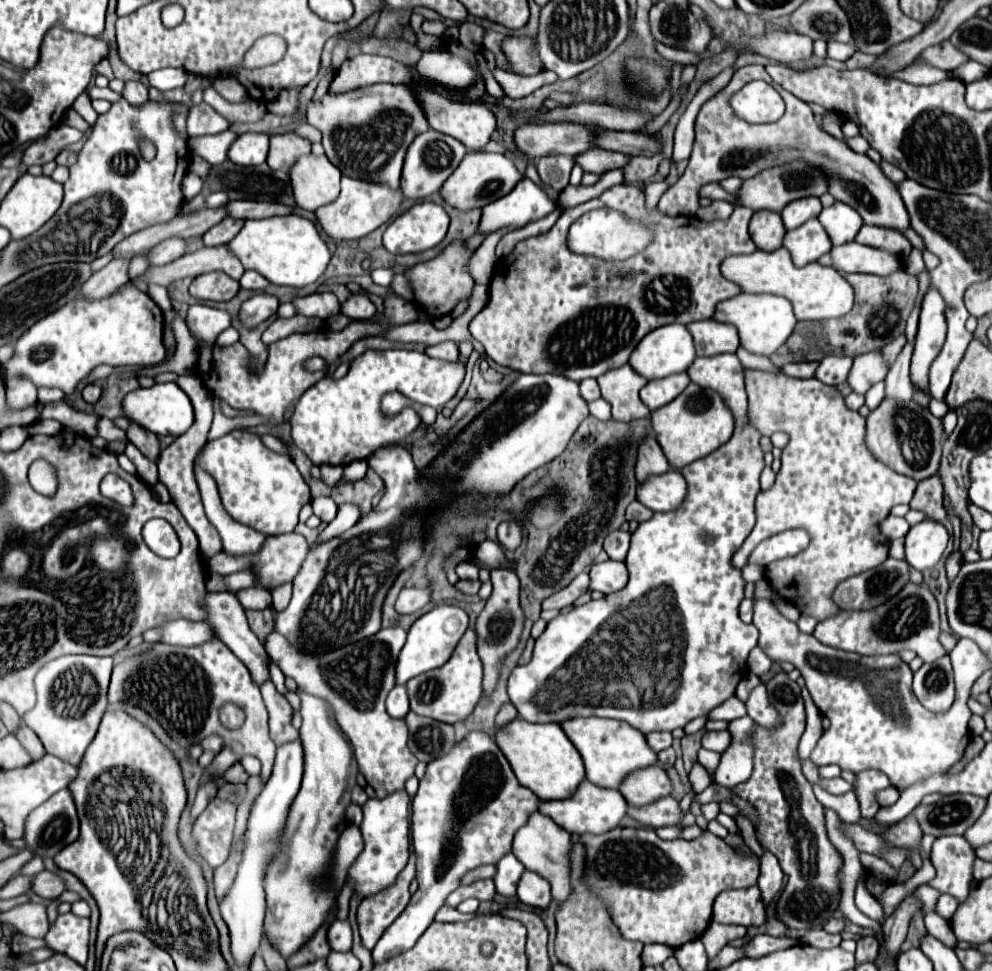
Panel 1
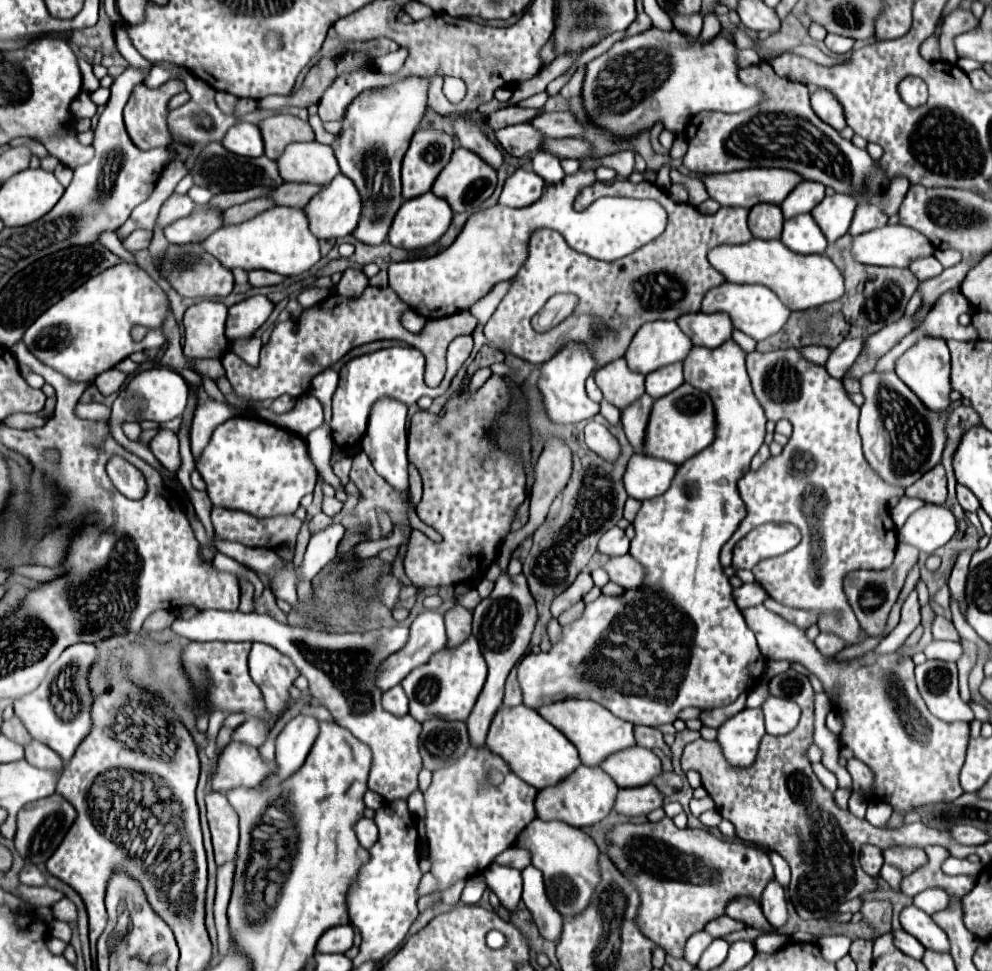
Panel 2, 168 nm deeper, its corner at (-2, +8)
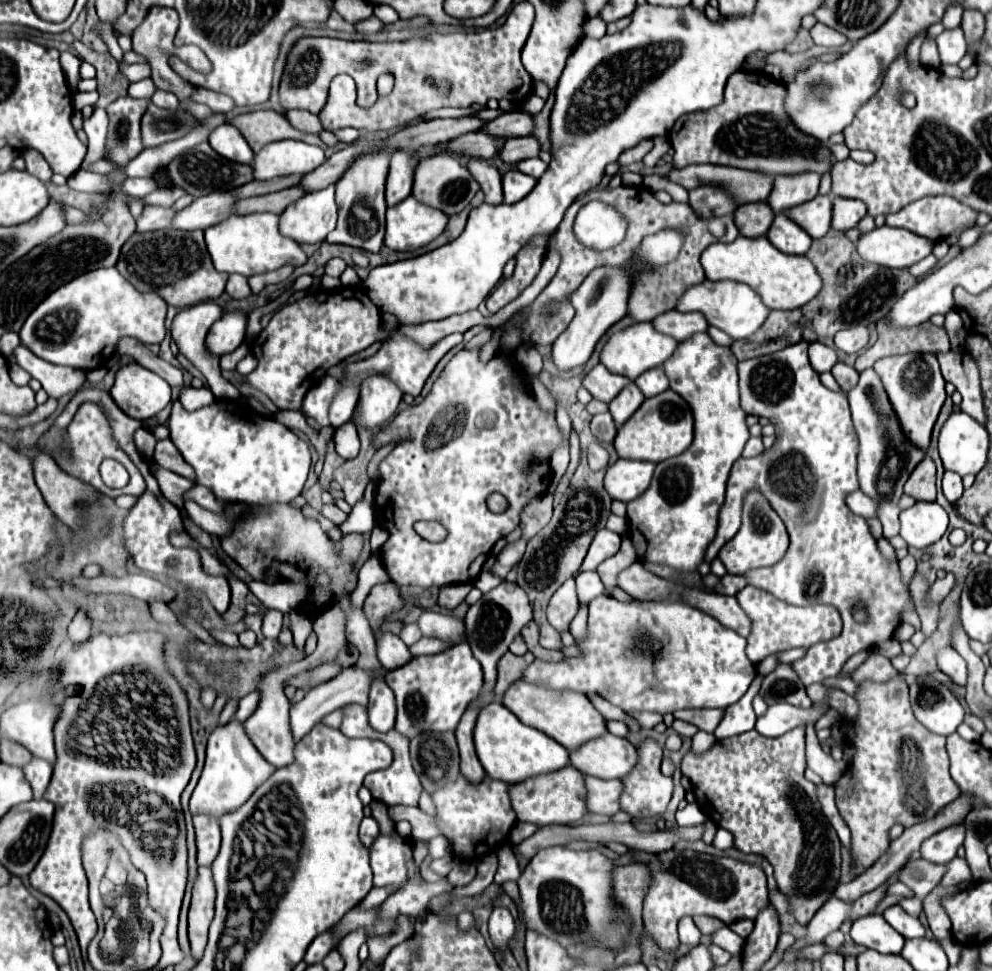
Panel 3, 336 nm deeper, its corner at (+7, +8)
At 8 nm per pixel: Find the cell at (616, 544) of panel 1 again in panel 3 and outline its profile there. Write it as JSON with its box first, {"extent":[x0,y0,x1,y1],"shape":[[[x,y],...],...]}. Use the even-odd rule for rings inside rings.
{"extent":[579,528,621,572],"shape":[[[603,528],[601,532],[597,532],[595,540],[591,542],[591,548],[589,548],[589,552],[587,552],[587,556],[585,556],[579,572],[597,570],[597,566],[603,560],[611,558],[619,550],[619,546],[621,546],[621,536],[615,534],[615,532],[611,532],[611,530],[607,530],[607,528]]]}

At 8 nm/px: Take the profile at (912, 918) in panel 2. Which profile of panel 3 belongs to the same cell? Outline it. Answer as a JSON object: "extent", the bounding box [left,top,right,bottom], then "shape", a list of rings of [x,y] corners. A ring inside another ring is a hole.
{"extent":[883,904,925,938],"shape":[[[899,904],[897,906],[889,906],[883,912],[883,918],[903,936],[903,938],[923,938],[925,936],[925,928],[921,926],[921,922],[913,916],[909,916]]]}

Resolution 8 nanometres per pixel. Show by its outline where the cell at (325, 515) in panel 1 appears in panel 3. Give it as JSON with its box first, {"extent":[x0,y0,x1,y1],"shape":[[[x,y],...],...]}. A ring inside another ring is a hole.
{"extent":[321,506,347,526],"shape":[[[323,506],[321,512],[323,512],[323,516],[329,518],[335,526],[341,526],[341,524],[347,520],[347,514],[341,512],[337,506]]]}

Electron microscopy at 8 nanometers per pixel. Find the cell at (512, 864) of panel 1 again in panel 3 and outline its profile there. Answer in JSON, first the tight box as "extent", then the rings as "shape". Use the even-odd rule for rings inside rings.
{"extent":[489,908,515,952],"shape":[[[495,908],[489,918],[489,936],[497,952],[509,948],[511,938],[515,936],[515,920],[511,918],[507,908]]]}

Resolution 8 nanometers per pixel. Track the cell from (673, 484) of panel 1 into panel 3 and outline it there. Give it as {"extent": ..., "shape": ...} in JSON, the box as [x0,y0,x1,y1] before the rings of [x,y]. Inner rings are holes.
{"extent":[603,458,655,502],"shape":[[[619,458],[615,464],[607,468],[603,486],[613,500],[629,502],[649,488],[653,470],[655,470],[653,462],[635,462]]]}

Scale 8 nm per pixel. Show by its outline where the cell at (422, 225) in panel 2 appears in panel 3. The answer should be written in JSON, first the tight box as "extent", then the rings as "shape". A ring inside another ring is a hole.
{"extent":[385,196,447,252],"shape":[[[413,196],[393,208],[387,208],[385,246],[391,250],[411,252],[427,246],[447,226],[447,216],[437,208],[427,208]]]}

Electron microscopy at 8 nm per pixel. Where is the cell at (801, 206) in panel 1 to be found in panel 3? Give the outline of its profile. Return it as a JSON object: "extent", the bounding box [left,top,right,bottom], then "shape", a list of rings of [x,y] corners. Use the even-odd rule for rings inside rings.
{"extent":[767,172,819,214],"shape":[[[801,172],[797,176],[777,176],[773,180],[773,190],[767,198],[769,206],[773,208],[775,214],[809,202],[817,196],[819,190],[819,178],[815,172]]]}

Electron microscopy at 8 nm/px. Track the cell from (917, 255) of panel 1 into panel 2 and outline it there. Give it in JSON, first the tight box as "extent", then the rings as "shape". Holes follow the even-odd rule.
{"extent":[910,256,944,280],"shape":[[[926,256],[926,258],[916,258],[916,260],[910,264],[910,270],[914,272],[914,276],[916,276],[918,280],[928,280],[928,278],[938,276],[944,268],[942,268],[942,264],[940,264],[934,256]]]}

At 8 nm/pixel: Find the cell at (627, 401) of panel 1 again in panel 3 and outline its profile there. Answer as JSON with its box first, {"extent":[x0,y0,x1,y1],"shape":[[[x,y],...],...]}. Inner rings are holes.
{"extent":[583,364,631,402],"shape":[[[597,364],[585,378],[583,388],[589,390],[589,394],[601,402],[611,402],[631,380],[619,374],[611,374],[603,364]]]}

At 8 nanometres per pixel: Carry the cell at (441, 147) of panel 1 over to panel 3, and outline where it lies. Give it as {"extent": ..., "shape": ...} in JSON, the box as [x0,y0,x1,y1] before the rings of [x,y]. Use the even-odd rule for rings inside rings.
{"extent":[385,152,417,206],"shape":[[[393,152],[389,164],[389,176],[385,180],[385,202],[387,206],[399,204],[411,194],[413,188],[413,172],[417,160],[409,152]]]}

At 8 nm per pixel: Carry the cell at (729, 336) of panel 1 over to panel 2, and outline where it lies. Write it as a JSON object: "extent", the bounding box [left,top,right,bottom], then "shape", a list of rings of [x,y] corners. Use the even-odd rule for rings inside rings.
{"extent":[676,312,734,348],"shape":[[[726,312],[686,314],[680,316],[676,322],[696,346],[706,346],[706,348],[718,348],[720,344],[730,340],[734,332],[732,320],[730,316],[726,316]]]}

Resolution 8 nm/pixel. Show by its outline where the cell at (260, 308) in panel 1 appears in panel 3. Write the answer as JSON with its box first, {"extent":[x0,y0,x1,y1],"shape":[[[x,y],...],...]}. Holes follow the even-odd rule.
{"extent":[205,310,247,358],"shape":[[[241,310],[227,312],[221,320],[217,320],[205,338],[205,348],[221,358],[223,354],[233,352],[245,338],[247,328],[247,314]]]}

